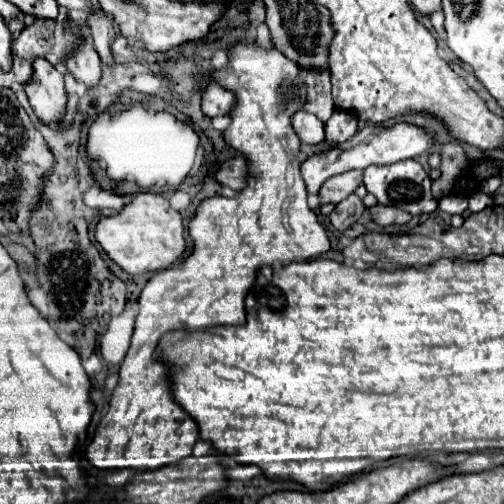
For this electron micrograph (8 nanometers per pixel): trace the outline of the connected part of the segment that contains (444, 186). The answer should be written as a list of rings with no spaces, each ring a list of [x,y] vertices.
[[[446,142],[440,150],[440,178],[434,180],[432,192],[440,200],[446,196],[446,192],[452,188],[458,176],[462,176],[464,170],[464,150],[460,142]]]

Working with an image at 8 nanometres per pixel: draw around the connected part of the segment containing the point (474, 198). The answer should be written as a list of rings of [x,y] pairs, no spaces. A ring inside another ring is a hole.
[[[476,192],[468,198],[470,202],[470,212],[478,212],[478,210],[484,210],[486,206],[492,204],[492,198],[488,194],[482,194],[482,192]]]

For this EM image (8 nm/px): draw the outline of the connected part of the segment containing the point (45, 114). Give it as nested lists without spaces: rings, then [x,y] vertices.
[[[36,60],[32,80],[24,86],[30,106],[44,122],[58,122],[66,110],[64,76],[48,60]]]

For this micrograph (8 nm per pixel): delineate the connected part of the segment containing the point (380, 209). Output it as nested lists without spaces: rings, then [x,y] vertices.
[[[376,204],[370,208],[372,220],[380,226],[390,226],[390,224],[408,224],[412,220],[412,216],[400,208],[392,208],[392,206],[382,206]]]

